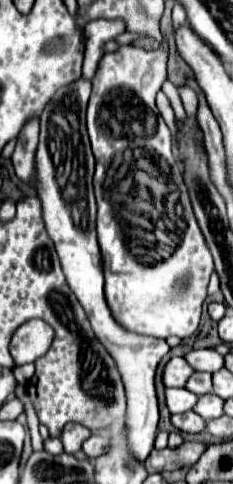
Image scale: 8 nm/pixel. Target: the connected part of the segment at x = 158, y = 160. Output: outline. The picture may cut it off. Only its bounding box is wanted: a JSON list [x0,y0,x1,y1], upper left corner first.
[87,45,213,339]

